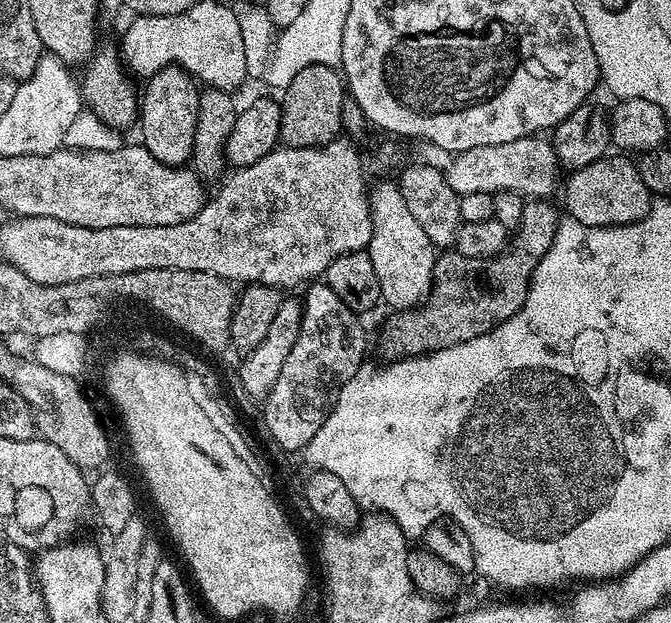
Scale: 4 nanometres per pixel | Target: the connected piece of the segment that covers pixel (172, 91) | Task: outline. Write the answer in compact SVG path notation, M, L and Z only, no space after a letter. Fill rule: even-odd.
M173 66L163 68L147 77L145 88L138 100L138 129L142 147L150 150L158 162L169 164L171 168L187 165L192 158L194 146L194 126L198 126L198 102L201 89L197 81L183 68Z

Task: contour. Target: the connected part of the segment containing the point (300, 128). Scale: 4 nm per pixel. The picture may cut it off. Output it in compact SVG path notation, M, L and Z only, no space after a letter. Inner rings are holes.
M306 66L306 70L298 70L288 87L283 89L280 109L282 110L281 141L290 148L317 148L337 139L341 135L342 106L346 99L346 81L339 71L330 66Z

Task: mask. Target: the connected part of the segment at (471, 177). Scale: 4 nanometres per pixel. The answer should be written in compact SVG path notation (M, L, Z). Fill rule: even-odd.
M540 134L502 142L502 146L476 146L474 150L457 152L446 171L448 184L459 197L516 192L525 198L548 198L553 195L551 192L555 190L559 176L562 176L562 169L552 145Z

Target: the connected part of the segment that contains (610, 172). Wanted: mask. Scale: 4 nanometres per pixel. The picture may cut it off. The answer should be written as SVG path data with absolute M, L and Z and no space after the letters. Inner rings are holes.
M624 154L603 156L598 162L590 162L590 166L582 166L571 173L567 179L568 185L564 188L567 215L586 226L613 228L638 222L654 203L653 193L649 192L646 182L638 178L635 163Z

